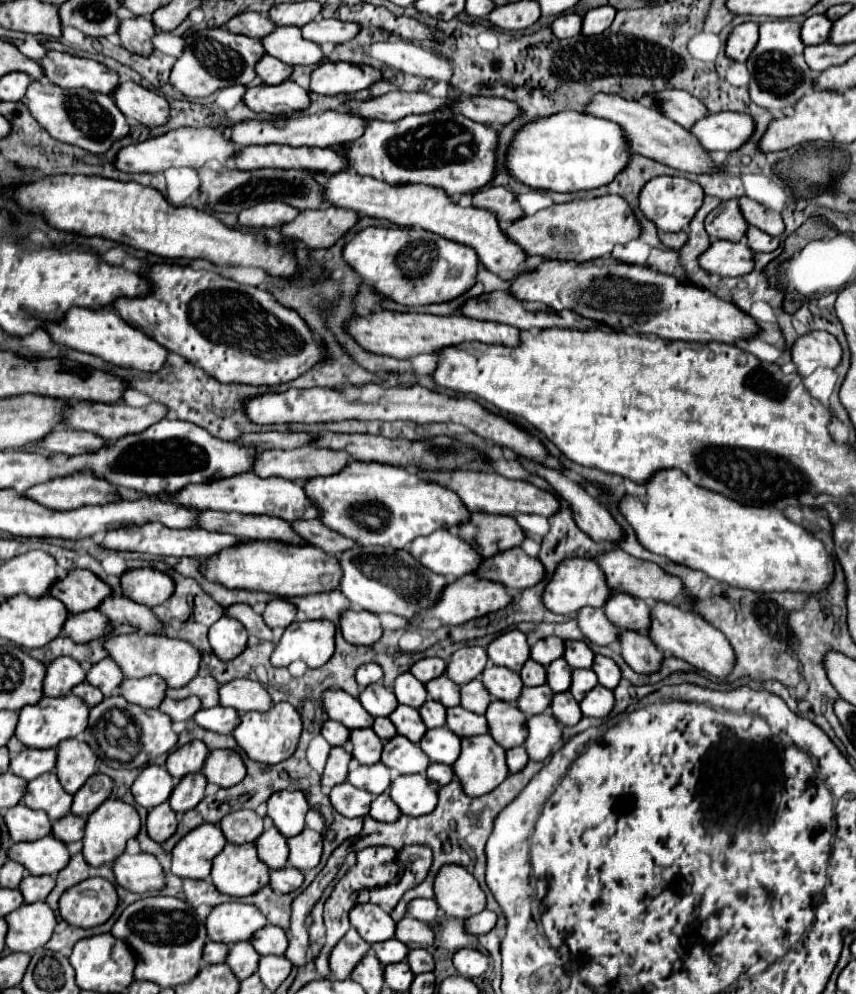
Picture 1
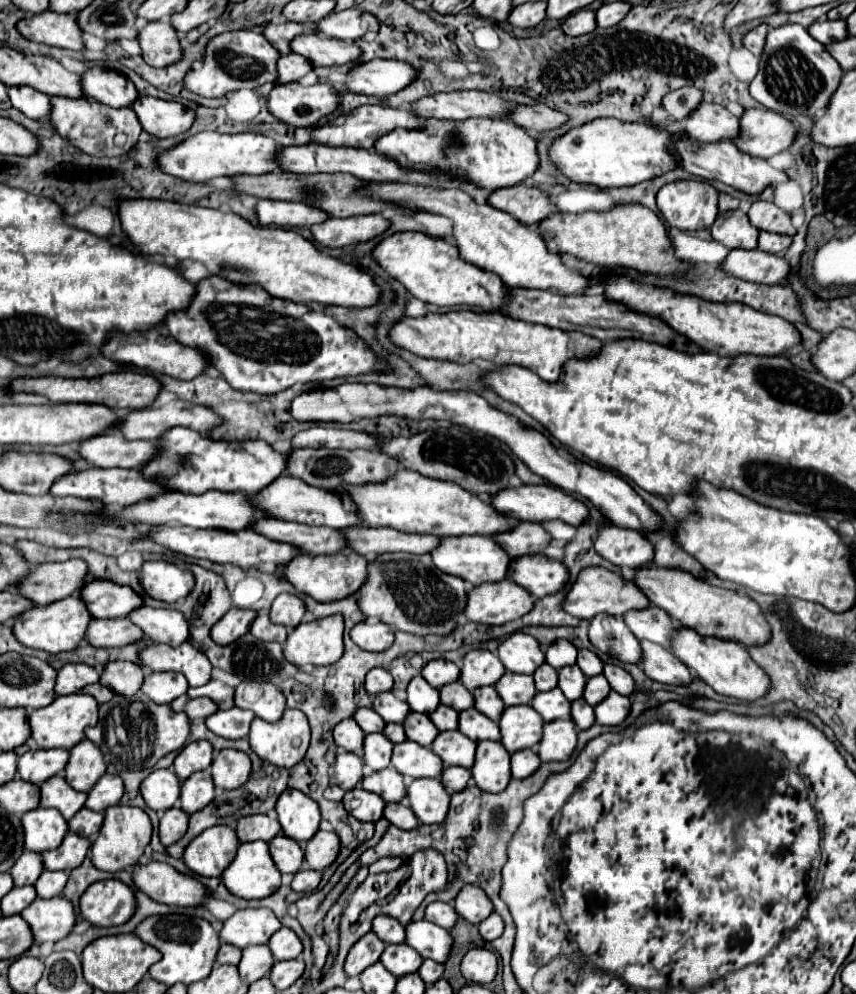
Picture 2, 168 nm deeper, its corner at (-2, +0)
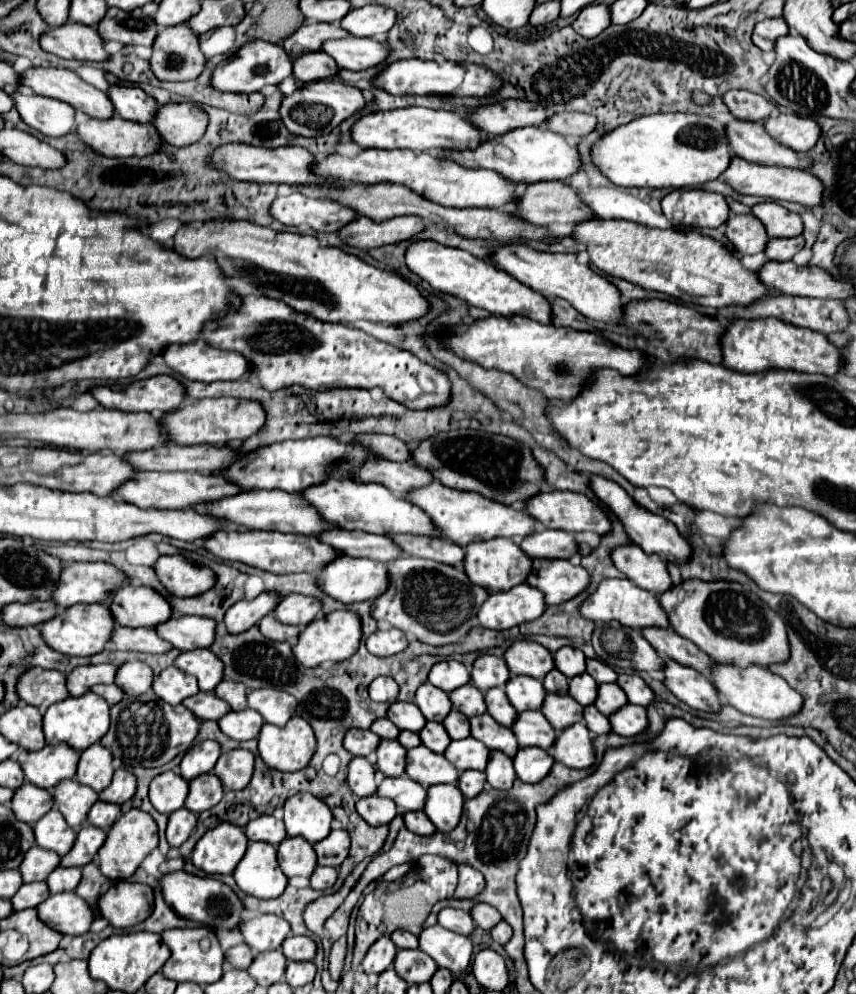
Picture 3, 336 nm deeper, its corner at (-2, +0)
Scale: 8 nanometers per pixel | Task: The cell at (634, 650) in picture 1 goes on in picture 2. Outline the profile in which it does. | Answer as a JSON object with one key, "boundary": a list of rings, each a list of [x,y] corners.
{"boundary":[[[643,640],[641,642],[641,660],[639,666],[641,670],[655,682],[661,684],[689,684],[691,682],[691,674],[689,668],[675,658],[675,654],[671,654],[667,648]]]}

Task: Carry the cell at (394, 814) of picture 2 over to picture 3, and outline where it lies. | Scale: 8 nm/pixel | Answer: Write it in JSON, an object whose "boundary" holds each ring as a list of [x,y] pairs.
{"boundary":[[[409,812],[405,814],[405,826],[419,834],[419,836],[431,836],[437,832],[437,828],[433,826],[433,822],[425,816],[425,812]]]}

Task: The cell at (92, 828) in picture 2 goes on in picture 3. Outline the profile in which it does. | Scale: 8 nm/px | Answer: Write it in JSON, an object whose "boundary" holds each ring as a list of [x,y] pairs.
{"boundary":[[[95,802],[89,816],[87,816],[87,822],[101,828],[101,830],[109,830],[113,826],[113,822],[117,820],[117,816],[121,814],[121,806],[119,804],[111,804],[111,802]]]}

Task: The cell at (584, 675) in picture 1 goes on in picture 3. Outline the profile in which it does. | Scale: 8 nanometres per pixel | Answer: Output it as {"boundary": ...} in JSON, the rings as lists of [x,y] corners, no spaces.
{"boundary":[[[601,684],[601,690],[597,694],[597,710],[601,710],[605,716],[615,714],[619,708],[627,704],[627,694],[617,684]]]}

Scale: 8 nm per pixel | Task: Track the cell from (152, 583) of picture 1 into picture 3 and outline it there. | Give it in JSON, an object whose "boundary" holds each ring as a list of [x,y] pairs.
{"boundary":[[[181,554],[161,556],[155,564],[157,578],[173,596],[199,596],[213,588],[215,572]]]}

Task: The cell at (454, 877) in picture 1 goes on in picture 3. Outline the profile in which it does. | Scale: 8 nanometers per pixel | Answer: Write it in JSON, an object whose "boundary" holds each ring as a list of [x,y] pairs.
{"boundary":[[[479,902],[479,904],[471,910],[471,916],[473,916],[475,924],[477,924],[479,928],[483,928],[483,930],[491,930],[493,926],[497,926],[497,924],[503,920],[501,914],[499,914],[497,910],[493,910],[493,906],[483,904],[483,902]]]}

